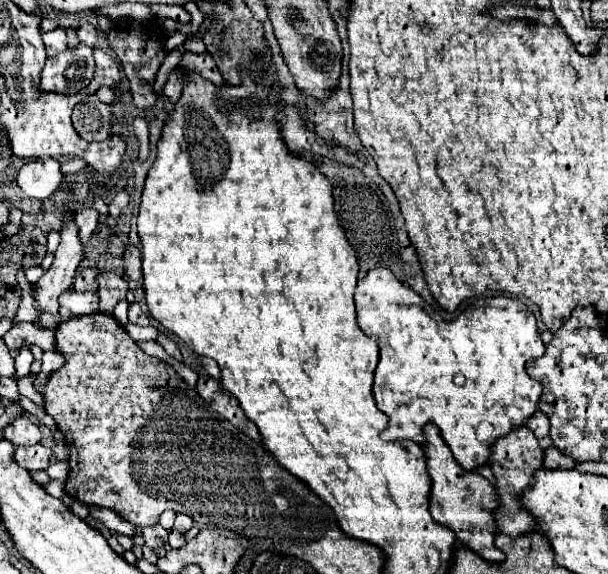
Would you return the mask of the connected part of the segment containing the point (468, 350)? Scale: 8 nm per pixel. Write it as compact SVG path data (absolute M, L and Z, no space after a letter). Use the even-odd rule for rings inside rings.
M375 266L357 282L355 306L361 330L379 338L381 358L375 370L373 396L379 410L389 416L389 426L381 432L381 438L413 440L421 444L423 426L435 422L443 440L453 450L455 460L463 468L475 470L479 464L488 462L491 444L499 436L525 424L525 420L537 410L541 384L529 378L525 362L543 356L545 346L539 338L535 316L523 302L505 296L483 298L477 300L471 310L447 322L433 318L431 306L417 292L399 282L389 268Z

